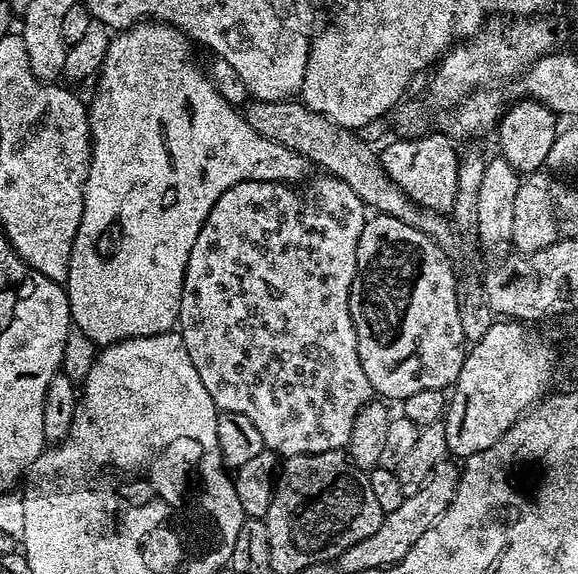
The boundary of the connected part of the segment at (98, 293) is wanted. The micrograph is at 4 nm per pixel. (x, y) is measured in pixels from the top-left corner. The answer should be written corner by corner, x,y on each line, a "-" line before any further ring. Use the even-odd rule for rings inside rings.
139,21
133,27
119,31
111,38
106,56
96,75
98,92
88,99
88,114
90,117
90,168
86,178
86,192
84,193
84,213
80,217
80,229
76,233
76,241
72,245
72,257
68,277
64,284
70,318
73,326
82,331
99,348
109,347
112,343
119,343
125,339
148,337
149,335
163,335
166,331
175,330
182,296
182,282
188,265
188,253
192,253
192,245
196,245
196,237
216,201
232,185
247,181
264,181
265,183
284,183
298,185
306,175
308,160
292,149
282,147
276,141
268,141
244,118
243,112
234,107
212,86
201,66
190,60
191,40
185,31
172,27
165,21

